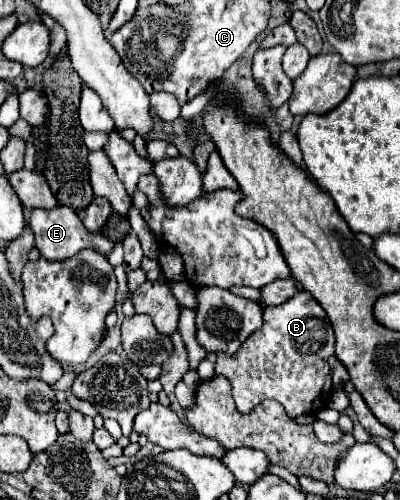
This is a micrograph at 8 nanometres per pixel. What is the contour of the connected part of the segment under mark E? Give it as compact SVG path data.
M55 207L51 211L47 209L33 209L31 211L31 229L35 233L35 247L41 251L41 255L49 261L63 261L75 253L79 253L81 249L95 249L103 255L107 255L107 251L113 249L113 241L109 241L105 235L101 233L89 233L87 227L83 225L83 221L79 219L79 215L69 209L69 207Z

